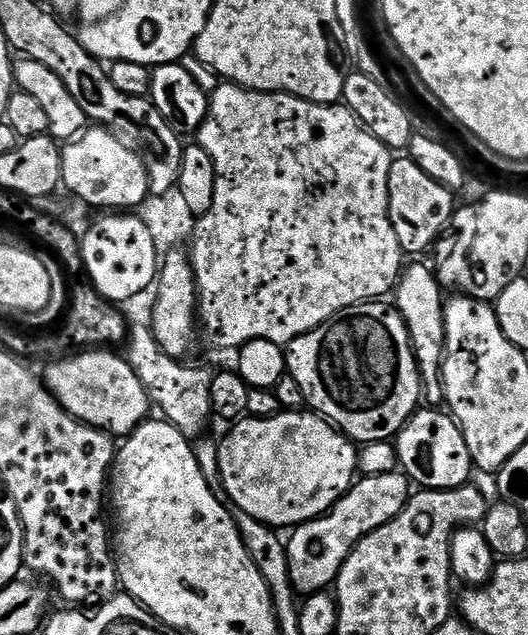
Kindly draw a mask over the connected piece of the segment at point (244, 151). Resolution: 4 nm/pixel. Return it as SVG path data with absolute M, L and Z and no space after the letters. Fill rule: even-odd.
M192 54L180 59L180 63L209 94L211 104L205 121L197 132L199 138L197 143L205 149L205 153L209 153L209 157L213 157L213 165L217 173L217 189L213 189L213 205L209 205L204 215L198 216L194 234L189 240L191 268L195 274L195 284L199 294L197 319L201 324L202 334L204 331L217 346L232 347L232 349L243 347L254 339L286 345L297 337L317 329L321 324L329 322L333 316L339 315L345 309L355 307L358 303L379 301L390 296L405 267L405 262L403 263L405 252L401 249L401 241L397 241L397 233L393 233L393 225L389 217L389 169L393 162L391 148L377 141L373 133L366 131L363 123L346 105L310 103L295 95L284 95L277 91L250 91L248 87L221 82L214 71L208 70L204 63Z

